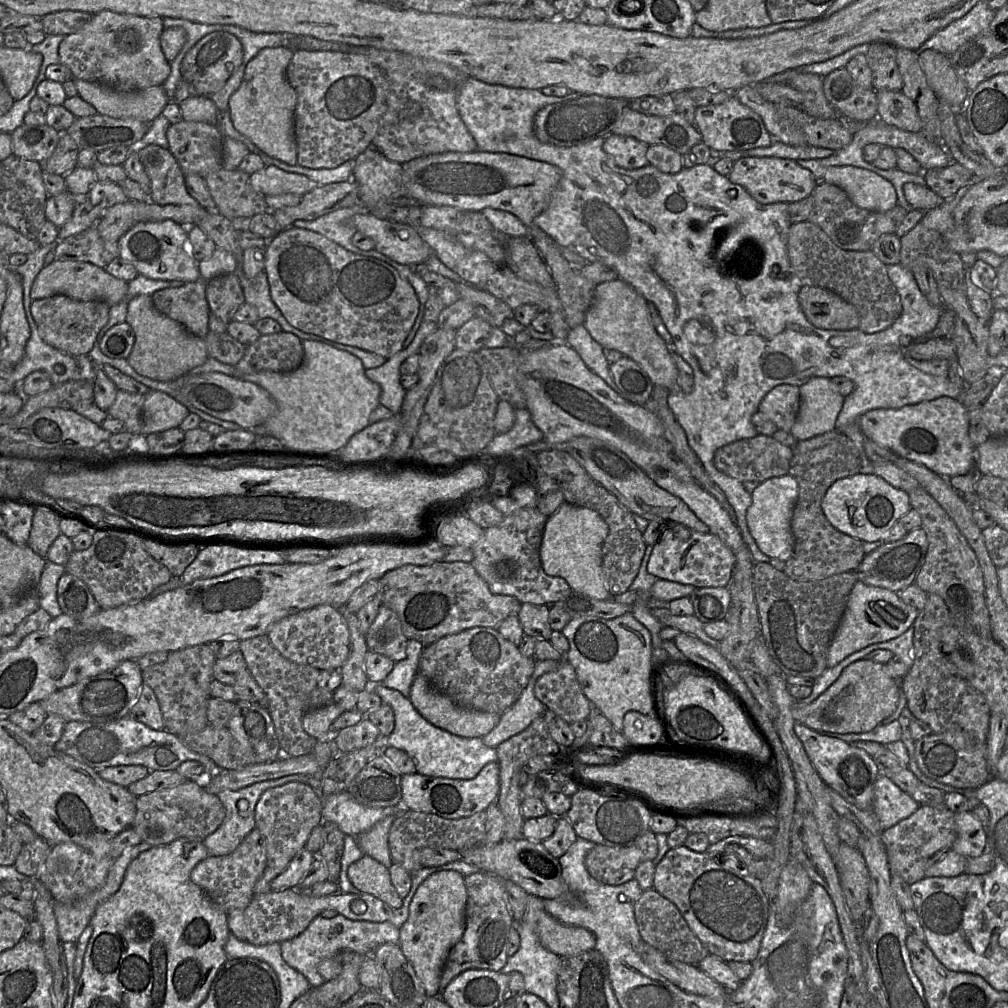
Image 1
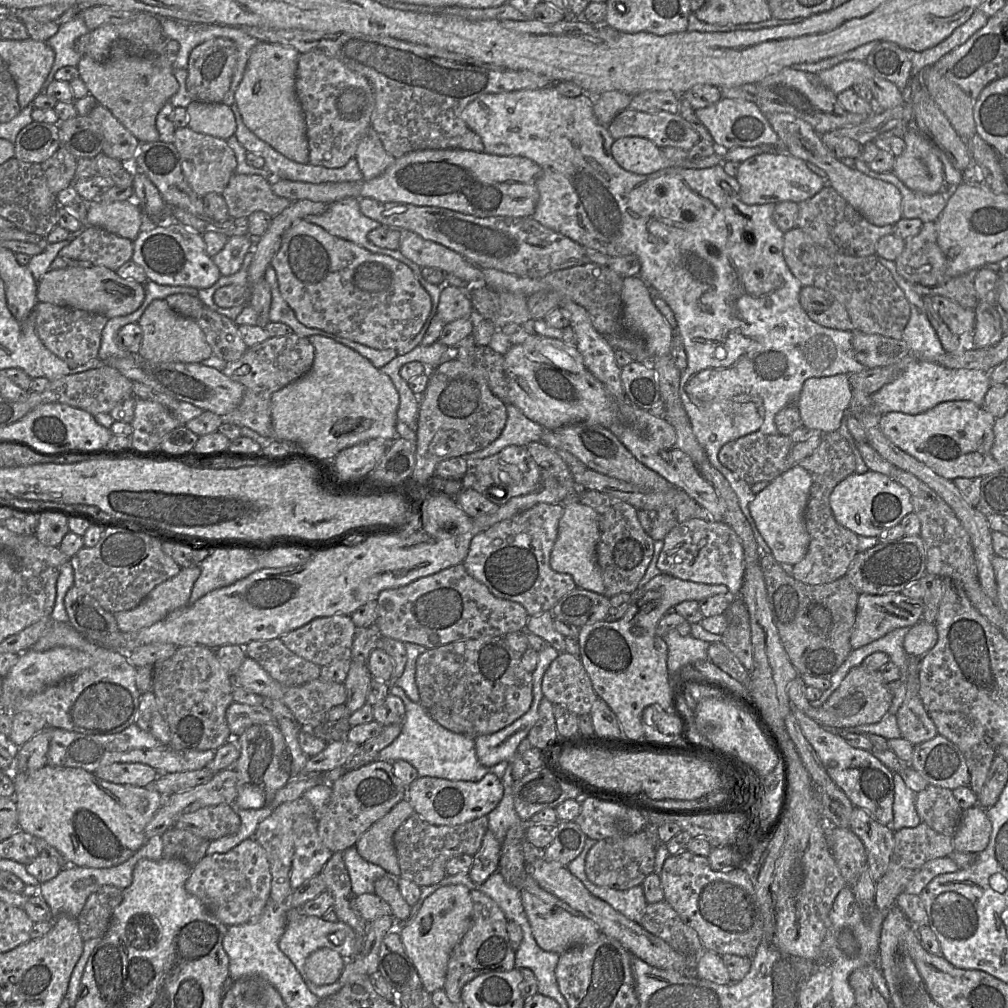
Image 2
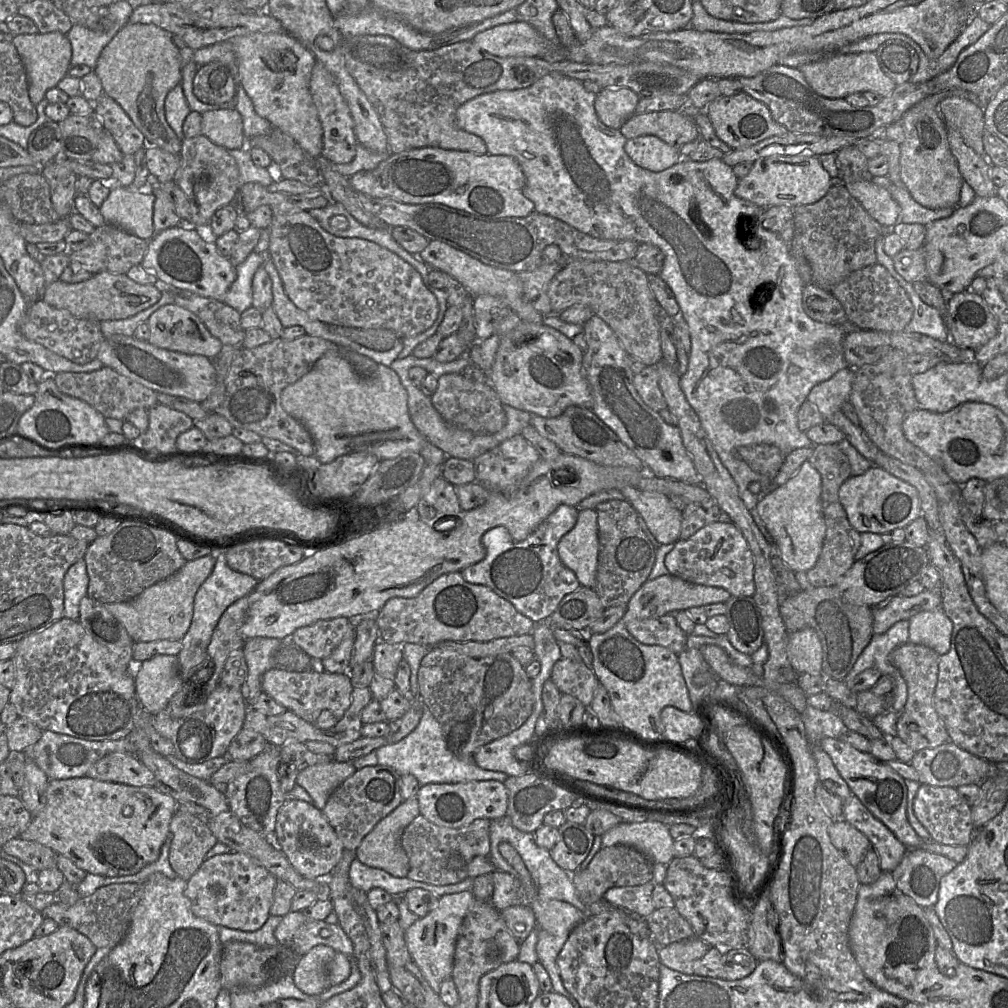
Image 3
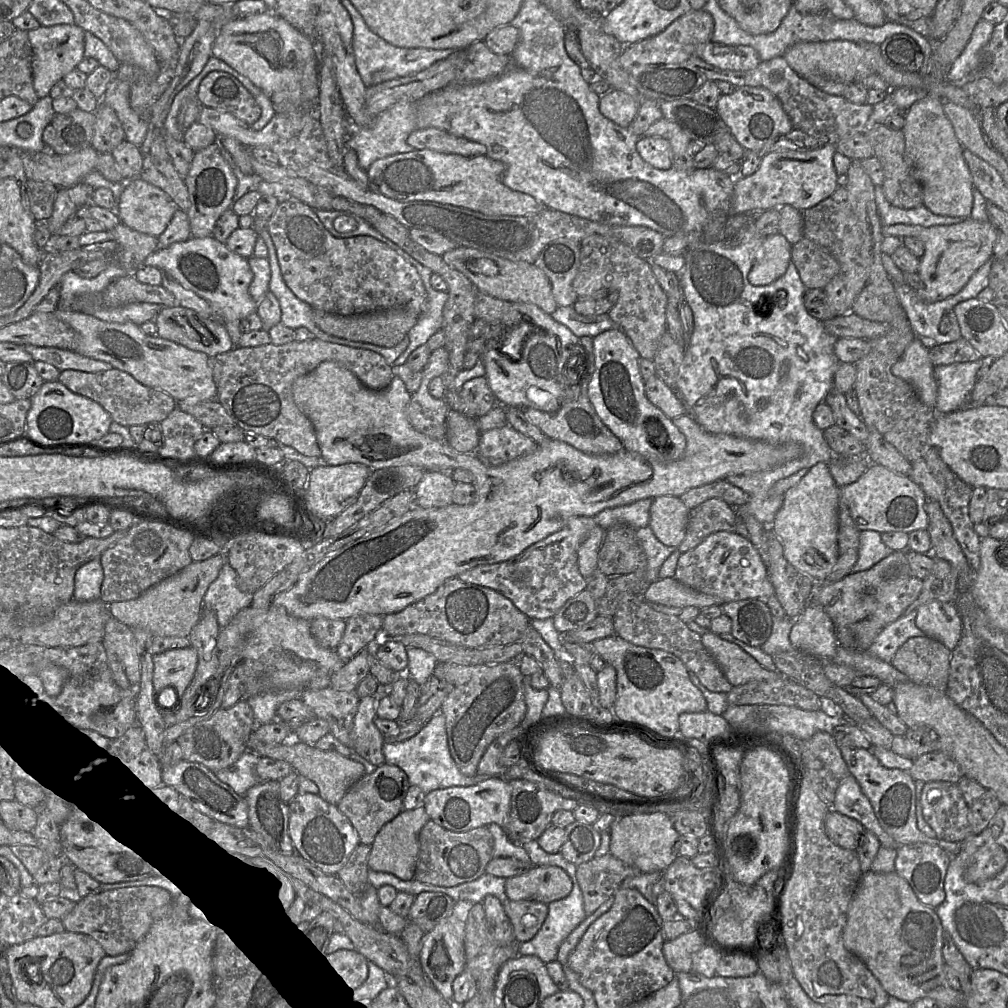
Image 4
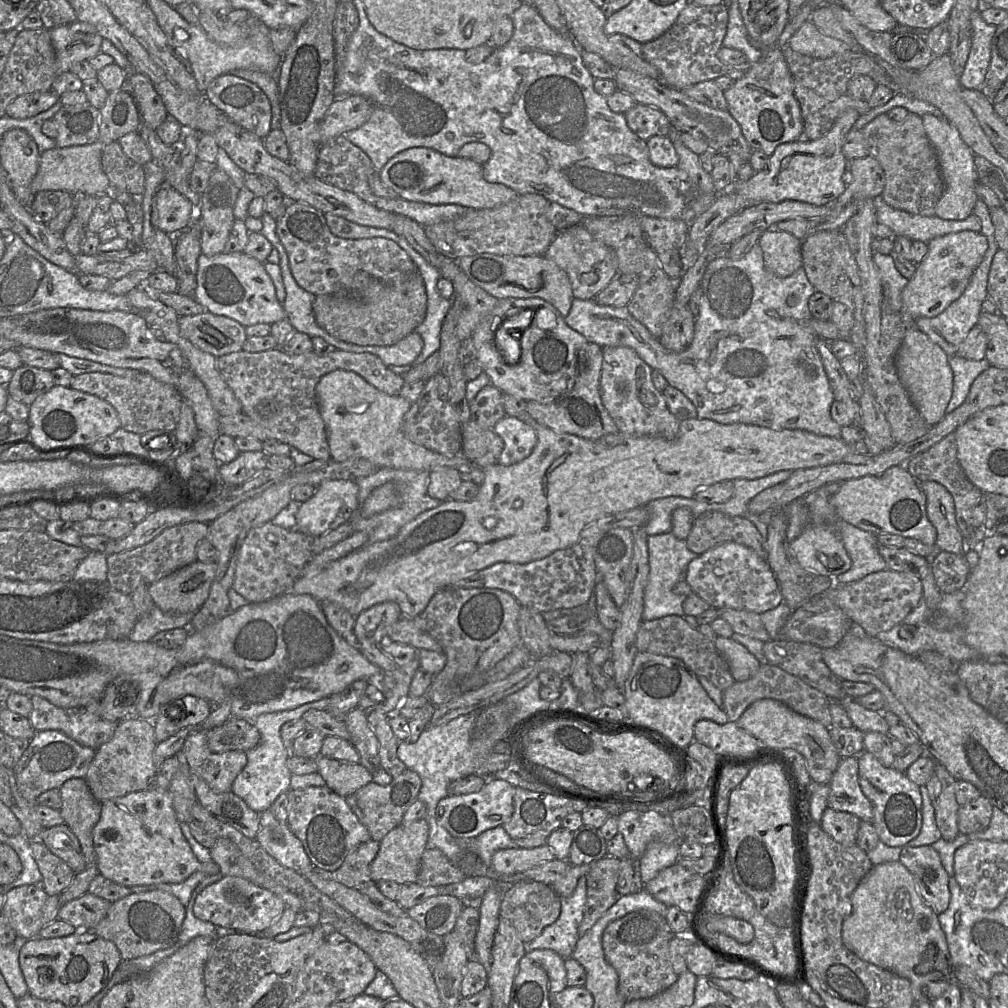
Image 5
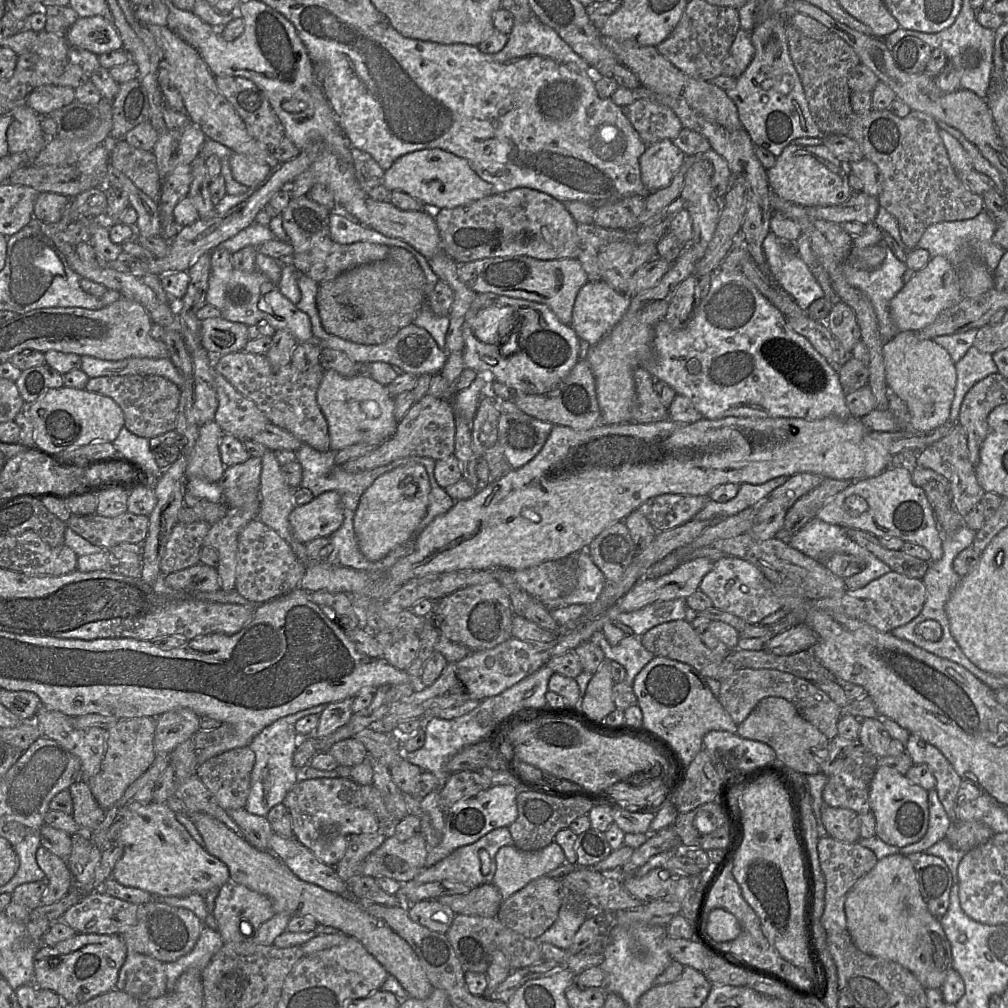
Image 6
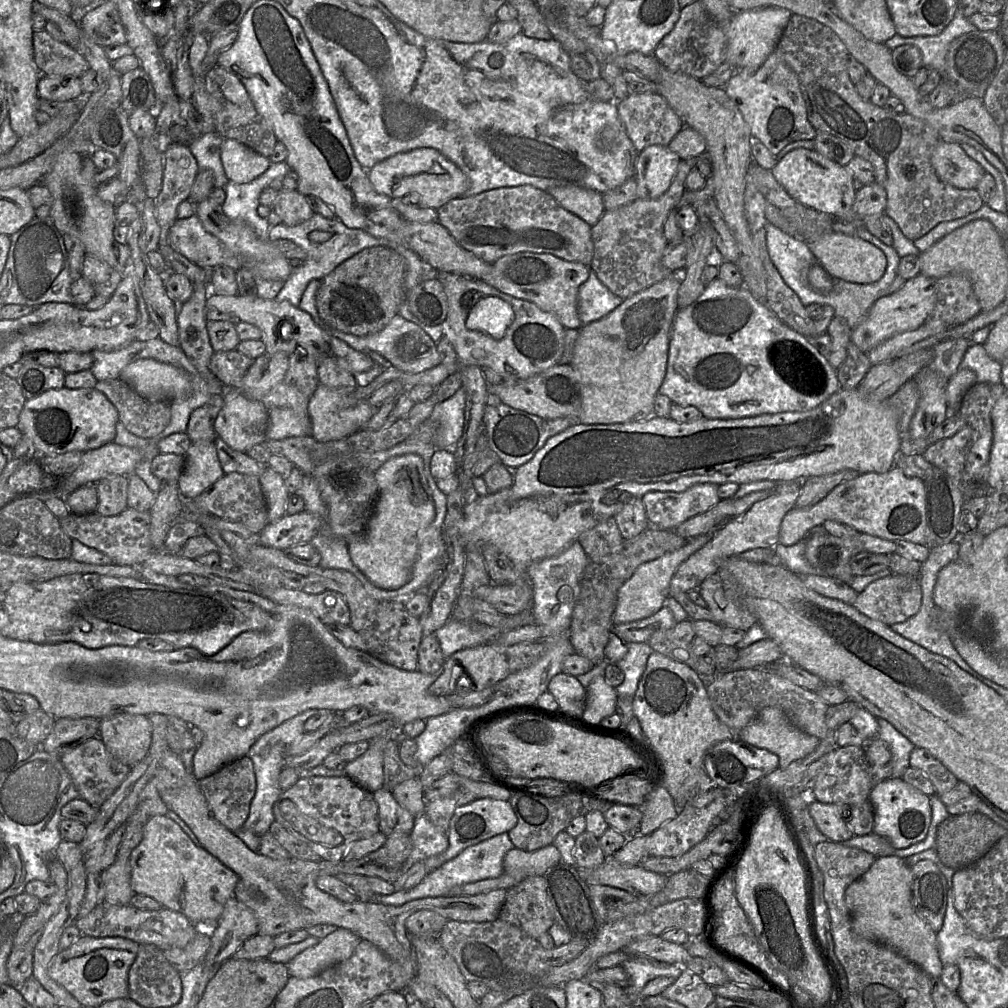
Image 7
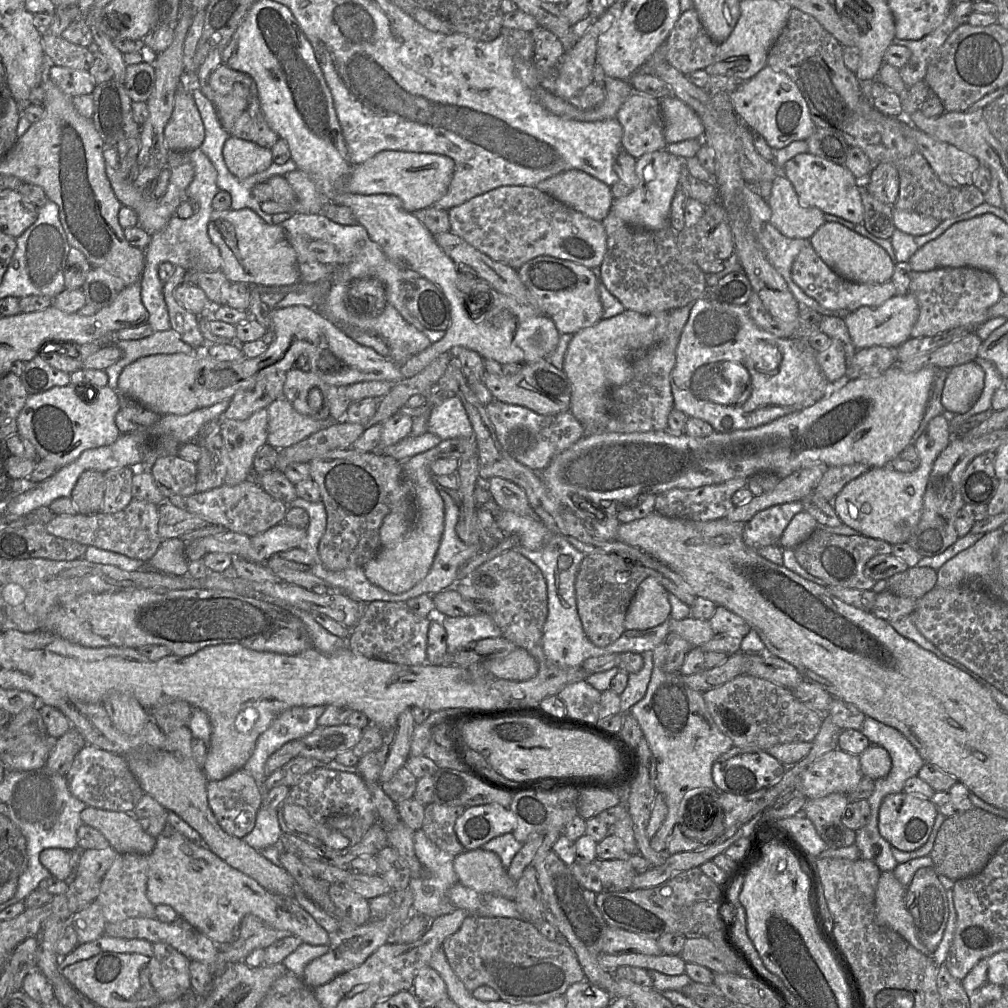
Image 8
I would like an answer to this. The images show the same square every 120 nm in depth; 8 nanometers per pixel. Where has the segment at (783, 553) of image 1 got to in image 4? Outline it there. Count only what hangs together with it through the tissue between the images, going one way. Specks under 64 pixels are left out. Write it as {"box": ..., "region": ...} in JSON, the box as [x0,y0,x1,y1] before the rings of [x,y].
{"box":[769,464,840,582],"region":[[[815,464],[783,495],[782,507],[769,526],[783,546],[785,559],[816,582],[824,581],[837,562],[840,489],[830,474],[829,464]]]}

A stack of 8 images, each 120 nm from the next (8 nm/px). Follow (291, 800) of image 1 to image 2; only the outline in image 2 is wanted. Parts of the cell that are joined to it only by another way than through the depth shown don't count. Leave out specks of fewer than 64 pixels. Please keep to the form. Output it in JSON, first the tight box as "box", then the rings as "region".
{"box":[254,797,317,904],"region":[[[304,797],[284,802],[277,806],[273,812],[259,824],[254,836],[266,852],[272,875],[270,899],[278,904],[287,903],[293,893],[293,888],[290,884],[290,874],[295,852],[293,823],[300,815],[317,817],[315,809]]]}

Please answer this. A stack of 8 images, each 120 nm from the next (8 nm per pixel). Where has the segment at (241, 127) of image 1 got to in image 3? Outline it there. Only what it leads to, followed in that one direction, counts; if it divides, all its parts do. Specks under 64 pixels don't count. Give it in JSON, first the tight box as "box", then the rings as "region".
{"box":[229,31,323,156],"region":[[[287,31],[252,33],[229,40],[237,58],[241,83],[255,112],[273,128],[291,136],[310,156],[321,155],[323,130],[309,90],[312,69],[317,62],[313,53]]]}

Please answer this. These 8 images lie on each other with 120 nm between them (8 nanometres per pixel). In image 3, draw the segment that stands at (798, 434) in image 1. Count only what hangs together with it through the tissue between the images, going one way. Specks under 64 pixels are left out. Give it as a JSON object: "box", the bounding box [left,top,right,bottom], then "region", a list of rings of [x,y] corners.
{"box":[806,367,854,423],"region":[[[847,367],[839,370],[828,380],[815,385],[806,402],[815,405],[825,422],[830,423],[833,415],[848,400],[854,377],[854,369]]]}

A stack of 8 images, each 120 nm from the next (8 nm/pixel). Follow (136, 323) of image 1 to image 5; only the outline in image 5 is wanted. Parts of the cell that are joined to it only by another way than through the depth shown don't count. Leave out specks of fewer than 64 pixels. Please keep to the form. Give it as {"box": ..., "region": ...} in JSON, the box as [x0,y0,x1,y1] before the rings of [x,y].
{"box":[179,311,248,358],"region":[[[209,311],[191,316],[179,316],[181,334],[200,350],[216,358],[238,352],[248,338],[245,327],[237,321]]]}

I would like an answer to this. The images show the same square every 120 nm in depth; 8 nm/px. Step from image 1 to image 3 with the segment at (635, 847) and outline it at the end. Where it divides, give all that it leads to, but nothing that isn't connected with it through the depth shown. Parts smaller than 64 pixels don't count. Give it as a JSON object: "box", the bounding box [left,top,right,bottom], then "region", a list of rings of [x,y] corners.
{"box":[570,844,654,906],"region":[[[617,844],[601,847],[585,869],[570,873],[579,898],[589,906],[601,900],[604,893],[612,887],[636,886],[651,881],[653,867],[654,863],[639,850],[628,845]]]}

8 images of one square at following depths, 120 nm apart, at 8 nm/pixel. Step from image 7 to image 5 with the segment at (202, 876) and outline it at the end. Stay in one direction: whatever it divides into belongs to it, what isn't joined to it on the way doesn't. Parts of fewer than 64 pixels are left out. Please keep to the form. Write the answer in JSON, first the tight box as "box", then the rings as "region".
{"box":[92,787,221,886],"region":[[[152,787],[101,802],[101,816],[92,835],[99,874],[123,886],[181,883],[196,871],[204,871],[207,875],[221,873],[213,860],[203,864],[195,856],[180,828],[169,789]]]}

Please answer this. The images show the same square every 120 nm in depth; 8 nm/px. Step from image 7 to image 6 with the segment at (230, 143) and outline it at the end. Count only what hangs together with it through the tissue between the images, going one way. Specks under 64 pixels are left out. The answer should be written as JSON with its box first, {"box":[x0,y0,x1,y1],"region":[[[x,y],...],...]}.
{"box":[229,152,272,188],"region":[[[232,152],[229,162],[235,180],[248,188],[260,186],[272,172],[268,164],[236,152]]]}

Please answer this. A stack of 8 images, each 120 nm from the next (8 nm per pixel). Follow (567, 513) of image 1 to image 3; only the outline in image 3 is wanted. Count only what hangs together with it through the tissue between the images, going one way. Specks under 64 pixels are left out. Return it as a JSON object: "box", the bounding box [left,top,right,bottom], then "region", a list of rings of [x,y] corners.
{"box":[557,509,599,589],"region":[[[595,509],[578,512],[575,526],[561,538],[557,551],[561,562],[576,574],[580,585],[594,589],[599,554]]]}

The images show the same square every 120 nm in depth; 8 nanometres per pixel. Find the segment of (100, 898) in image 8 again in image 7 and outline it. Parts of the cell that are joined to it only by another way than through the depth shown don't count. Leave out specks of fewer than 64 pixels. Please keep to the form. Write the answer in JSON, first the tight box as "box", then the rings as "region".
{"box":[101,859,136,905],"region":[[[115,859],[114,863],[101,873],[104,899],[112,905],[129,905],[136,894],[131,887],[132,868],[129,859]]]}

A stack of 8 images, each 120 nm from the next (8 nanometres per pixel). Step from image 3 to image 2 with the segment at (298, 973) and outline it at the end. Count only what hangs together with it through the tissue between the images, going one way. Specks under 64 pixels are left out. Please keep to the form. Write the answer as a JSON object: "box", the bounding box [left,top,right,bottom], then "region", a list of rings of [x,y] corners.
{"box":[305,948,346,985],"region":[[[319,948],[312,952],[305,962],[307,978],[315,985],[328,985],[341,976],[346,960],[329,948]]]}

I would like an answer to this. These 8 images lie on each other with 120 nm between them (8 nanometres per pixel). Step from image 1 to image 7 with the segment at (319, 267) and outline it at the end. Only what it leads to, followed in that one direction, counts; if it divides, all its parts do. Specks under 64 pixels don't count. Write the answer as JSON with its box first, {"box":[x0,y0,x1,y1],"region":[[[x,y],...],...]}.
{"box":[272,190,314,226],"region":[[[280,190],[272,209],[281,218],[281,223],[288,226],[301,224],[314,214],[308,197],[297,190]]]}

